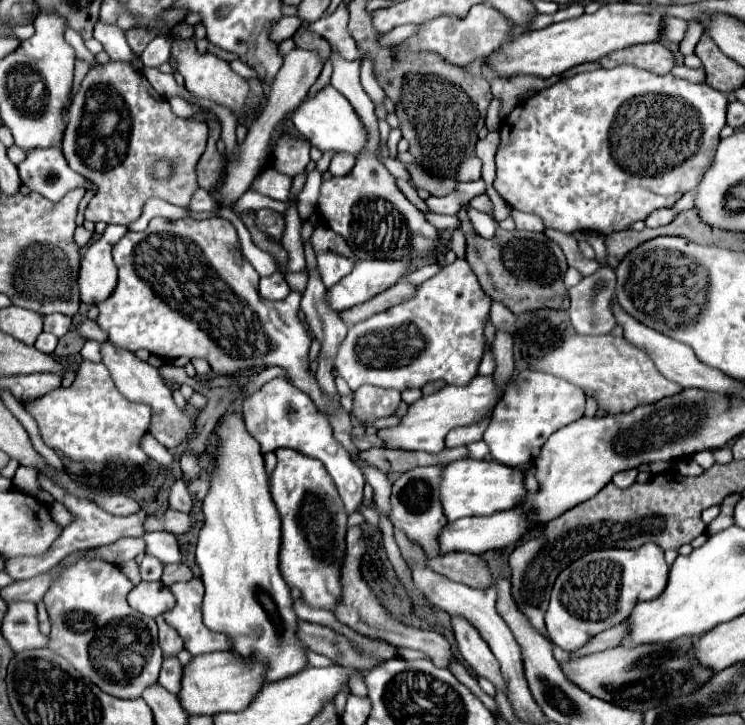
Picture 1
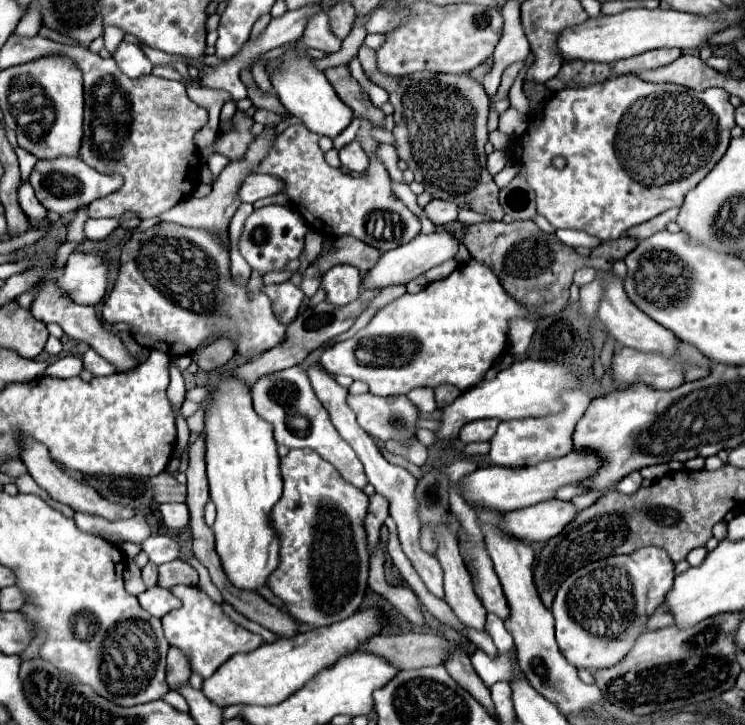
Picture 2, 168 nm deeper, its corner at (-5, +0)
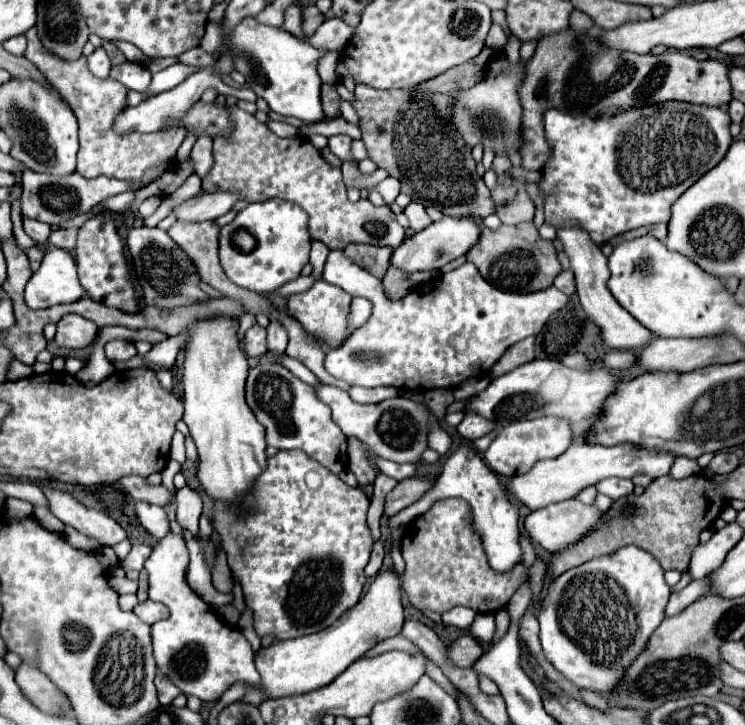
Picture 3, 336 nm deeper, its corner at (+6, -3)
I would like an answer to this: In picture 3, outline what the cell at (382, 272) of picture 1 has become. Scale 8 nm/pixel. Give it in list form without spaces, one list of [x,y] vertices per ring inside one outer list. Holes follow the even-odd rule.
[[[443,216],[443,220],[433,222],[421,232],[415,232],[413,236],[405,238],[391,254],[391,266],[403,270],[403,272],[417,272],[417,270],[439,270],[447,262],[463,256],[479,238],[479,222],[475,218],[449,218]]]

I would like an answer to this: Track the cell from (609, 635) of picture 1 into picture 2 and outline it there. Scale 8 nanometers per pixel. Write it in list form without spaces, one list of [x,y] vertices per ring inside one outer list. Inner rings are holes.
[[[660,605],[656,609],[656,613],[650,617],[648,621],[648,629],[662,629],[662,627],[670,627],[672,625],[672,613],[668,611],[668,605]]]

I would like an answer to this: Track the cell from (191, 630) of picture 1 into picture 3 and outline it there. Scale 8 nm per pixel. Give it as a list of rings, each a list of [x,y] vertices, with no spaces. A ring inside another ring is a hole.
[[[167,534],[155,548],[153,554],[147,558],[145,568],[149,572],[149,598],[158,602],[163,602],[169,610],[171,616],[167,620],[159,620],[151,626],[151,638],[153,638],[153,654],[157,662],[157,670],[165,676],[171,678],[171,682],[183,692],[183,694],[193,694],[205,702],[209,700],[219,700],[219,696],[235,682],[249,682],[257,684],[259,674],[253,664],[253,648],[247,642],[247,638],[241,634],[239,628],[231,628],[225,622],[219,620],[219,616],[211,610],[209,604],[205,604],[187,584],[185,572],[187,572],[187,546],[181,536]]]

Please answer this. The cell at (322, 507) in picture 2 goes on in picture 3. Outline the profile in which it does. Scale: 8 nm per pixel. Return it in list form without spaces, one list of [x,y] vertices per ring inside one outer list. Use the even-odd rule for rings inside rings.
[[[283,450],[267,460],[265,472],[257,478],[251,494],[245,496],[245,506],[251,510],[239,518],[229,508],[215,504],[211,518],[227,552],[229,568],[241,582],[245,604],[255,614],[255,630],[261,638],[273,632],[275,642],[281,642],[319,632],[359,602],[367,580],[363,568],[373,546],[365,524],[369,498],[361,488],[347,486],[303,450]]]

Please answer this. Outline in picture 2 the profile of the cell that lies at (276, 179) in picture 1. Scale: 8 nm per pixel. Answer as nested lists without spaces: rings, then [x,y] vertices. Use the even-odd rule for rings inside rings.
[[[248,175],[238,191],[238,197],[242,203],[254,203],[258,199],[280,193],[280,189],[282,189],[280,179],[272,175]]]

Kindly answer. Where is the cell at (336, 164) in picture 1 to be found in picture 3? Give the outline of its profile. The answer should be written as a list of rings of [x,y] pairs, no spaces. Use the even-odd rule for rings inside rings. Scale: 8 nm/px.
[[[339,134],[339,136],[331,136],[329,138],[329,150],[341,160],[341,162],[355,162],[357,164],[357,160],[353,158],[353,154],[351,154],[351,138],[349,136],[345,136],[345,134]]]

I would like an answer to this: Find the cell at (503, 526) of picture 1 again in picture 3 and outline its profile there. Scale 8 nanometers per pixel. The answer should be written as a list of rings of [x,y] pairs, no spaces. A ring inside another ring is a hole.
[[[571,498],[531,512],[525,518],[525,530],[545,550],[563,550],[577,542],[577,538],[583,538],[599,516],[601,512],[597,508]]]

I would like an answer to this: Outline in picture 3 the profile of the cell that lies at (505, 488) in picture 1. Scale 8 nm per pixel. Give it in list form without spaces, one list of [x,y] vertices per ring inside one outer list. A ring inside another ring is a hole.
[[[573,442],[567,452],[553,460],[539,460],[527,474],[513,476],[507,484],[507,494],[519,500],[529,510],[539,510],[553,502],[563,502],[577,496],[583,488],[597,484],[603,478],[619,476],[619,478],[633,478],[635,474],[649,474],[651,478],[659,478],[669,474],[673,466],[673,454],[651,454],[637,446],[621,444],[621,446],[589,446]]]

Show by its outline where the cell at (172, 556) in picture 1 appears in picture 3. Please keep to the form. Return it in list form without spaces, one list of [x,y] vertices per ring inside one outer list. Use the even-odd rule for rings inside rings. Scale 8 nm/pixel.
[[[137,544],[137,546],[133,546],[133,548],[131,548],[131,552],[129,552],[129,554],[127,554],[127,558],[123,560],[123,564],[125,564],[127,568],[141,570],[141,568],[143,568],[143,564],[145,564],[145,560],[149,558],[151,550],[153,550],[153,548],[149,548],[149,546],[145,546],[145,544]]]

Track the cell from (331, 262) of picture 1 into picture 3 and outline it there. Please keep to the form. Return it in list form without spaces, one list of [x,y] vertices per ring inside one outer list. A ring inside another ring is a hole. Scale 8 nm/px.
[[[317,280],[307,292],[289,296],[287,306],[291,310],[291,316],[301,322],[305,332],[323,338],[331,348],[335,348],[335,346],[339,346],[343,342],[343,336],[345,336],[349,302],[351,302],[351,296],[343,288],[333,286],[333,284],[325,282],[325,280]]]

